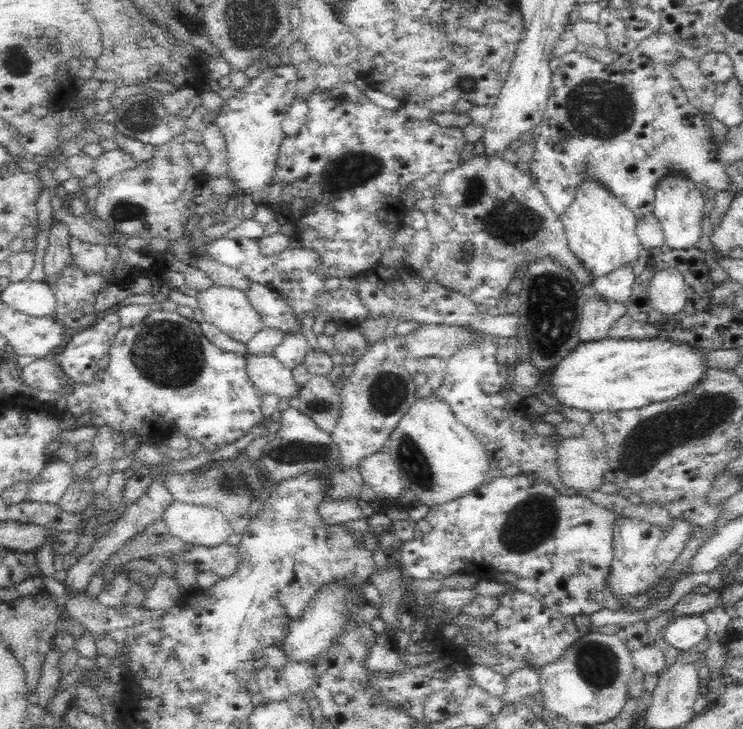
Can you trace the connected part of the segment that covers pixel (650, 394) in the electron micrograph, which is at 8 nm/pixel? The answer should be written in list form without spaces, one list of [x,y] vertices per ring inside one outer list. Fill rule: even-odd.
[[[612,334],[602,340],[578,342],[550,372],[548,383],[552,388],[548,389],[552,390],[556,398],[566,406],[580,408],[572,410],[573,415],[585,418],[593,413],[627,411],[686,395],[700,380],[704,380],[708,368],[702,349],[690,343],[674,342],[666,336],[644,339]]]

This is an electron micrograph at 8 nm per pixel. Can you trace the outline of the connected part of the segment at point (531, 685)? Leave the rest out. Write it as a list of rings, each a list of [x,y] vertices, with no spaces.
[[[524,666],[507,677],[506,692],[501,697],[504,705],[525,699],[537,699],[540,694],[540,674],[536,666]]]

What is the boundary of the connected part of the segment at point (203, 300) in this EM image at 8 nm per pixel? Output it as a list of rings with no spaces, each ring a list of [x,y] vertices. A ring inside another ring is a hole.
[[[212,285],[194,296],[203,320],[216,325],[238,342],[246,344],[265,326],[244,291]]]

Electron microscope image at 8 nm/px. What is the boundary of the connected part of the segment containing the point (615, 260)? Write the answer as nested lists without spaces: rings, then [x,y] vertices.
[[[594,179],[583,180],[575,200],[560,218],[565,228],[568,249],[591,272],[591,278],[606,276],[627,265],[634,266],[643,255],[642,244],[635,231],[638,221],[636,215]]]

